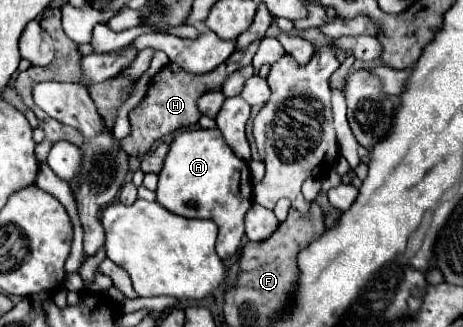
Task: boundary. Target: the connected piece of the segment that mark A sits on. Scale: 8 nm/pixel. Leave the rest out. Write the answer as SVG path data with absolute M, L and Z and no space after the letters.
M218 129L180 131L158 173L156 201L170 213L190 219L210 219L218 225L216 253L228 259L238 253L244 237L244 215L252 205L252 181L248 163L238 159Z

